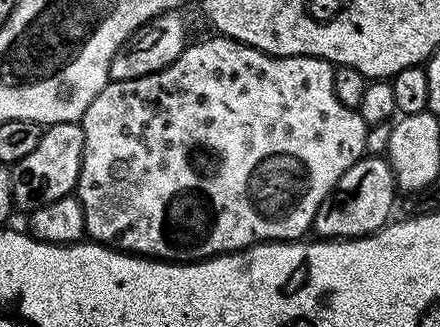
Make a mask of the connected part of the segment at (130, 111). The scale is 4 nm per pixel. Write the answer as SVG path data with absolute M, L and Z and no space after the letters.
M212 34L209 40L189 43L184 52L169 66L154 74L129 80L109 80L108 84L86 106L78 123L84 132L82 170L78 174L76 191L84 217L89 241L106 244L121 252L130 252L169 262L195 262L225 252L240 252L255 244L301 239L311 229L318 214L318 206L334 190L338 178L365 155L366 134L369 125L364 123L359 111L342 106L334 94L333 65L316 56L271 56L232 40L229 36Z

